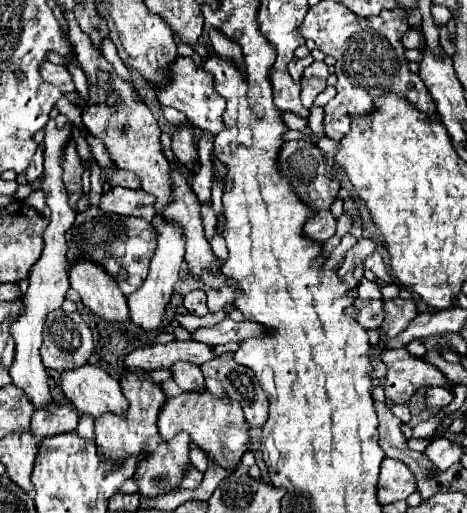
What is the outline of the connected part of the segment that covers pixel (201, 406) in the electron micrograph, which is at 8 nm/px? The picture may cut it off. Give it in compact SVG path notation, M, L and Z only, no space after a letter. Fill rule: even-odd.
M182 393L168 399L160 411L158 431L166 441L174 439L180 431L188 431L192 443L200 447L214 465L226 471L236 469L244 451L248 449L248 425L242 415L242 407L230 399L216 399L208 393Z

